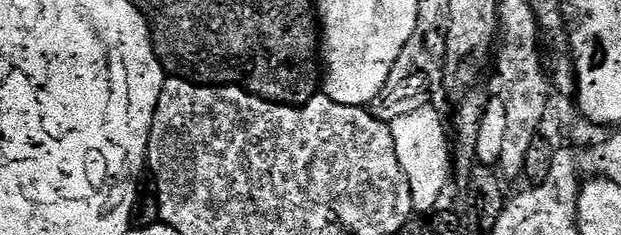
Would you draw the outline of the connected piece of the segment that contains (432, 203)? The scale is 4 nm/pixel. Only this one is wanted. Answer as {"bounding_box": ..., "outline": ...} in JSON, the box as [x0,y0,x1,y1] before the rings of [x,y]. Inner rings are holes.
{"bounding_box":[390,106,454,213],"outline":[[[424,106],[390,124],[396,156],[410,185],[411,206],[416,206],[420,213],[432,213],[441,206],[440,198],[448,187],[448,175],[450,179],[454,167],[450,158],[450,137],[444,133],[444,119],[433,107]]]}

